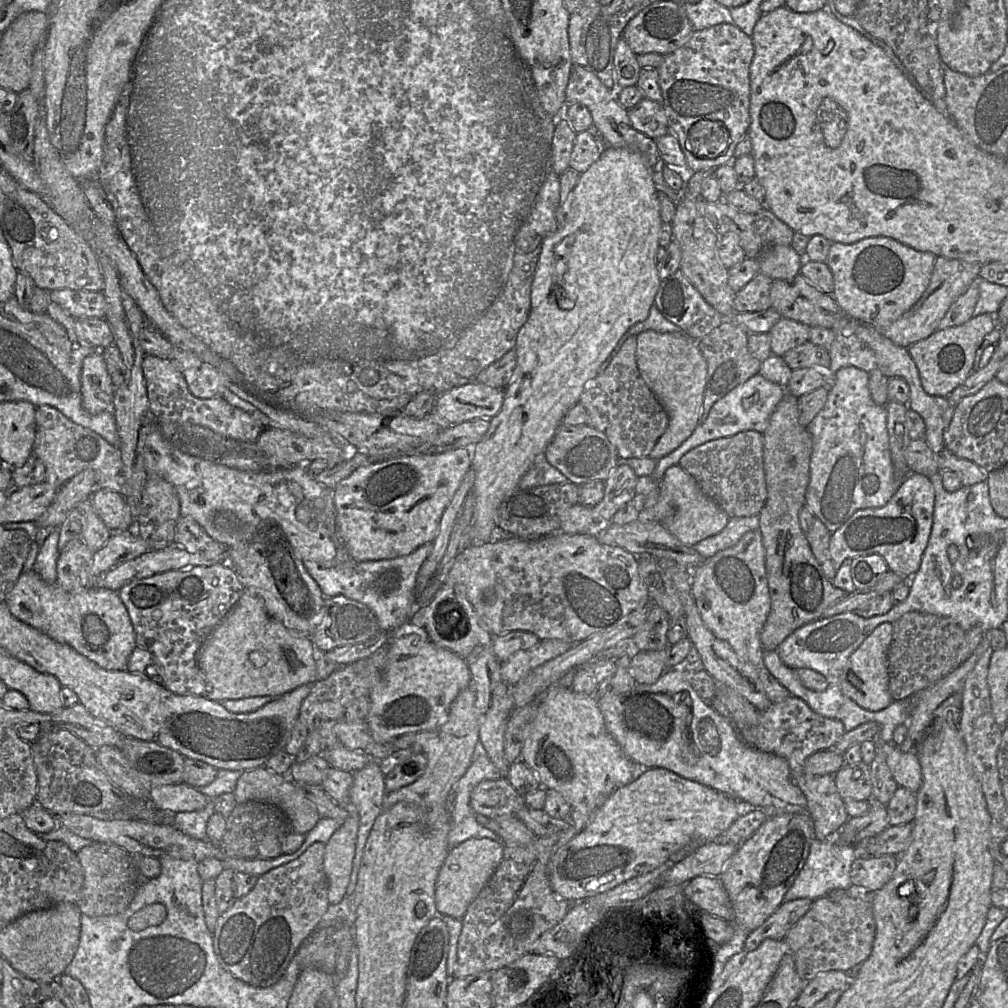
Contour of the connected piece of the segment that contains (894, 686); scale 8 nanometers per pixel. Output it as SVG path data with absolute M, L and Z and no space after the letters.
M911 611L892 623L893 634L888 650L889 691L894 701L909 701L930 688L960 666L957 654L966 631L953 619Z

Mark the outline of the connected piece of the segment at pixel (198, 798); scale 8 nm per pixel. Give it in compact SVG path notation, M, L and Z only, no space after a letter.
M184 783L150 787L148 799L154 808L168 814L201 810L210 802L196 788Z

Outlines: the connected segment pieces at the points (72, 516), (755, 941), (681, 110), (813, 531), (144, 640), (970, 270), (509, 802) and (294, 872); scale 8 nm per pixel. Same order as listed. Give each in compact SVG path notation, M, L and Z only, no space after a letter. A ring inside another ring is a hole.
M89 497L81 501L58 528L59 553L71 541L78 540L93 553L111 538L111 532L93 509Z
M808 898L783 901L760 926L748 934L744 950L756 949L767 938L784 939L787 932L807 913L812 903L813 900Z
M721 23L702 30L694 30L690 38L673 52L662 55L663 62L657 68L658 83L662 92L662 105L669 123L669 132L678 140L685 156L685 173L694 173L732 162L734 151L751 123L750 107L750 64L754 56L752 38L741 31L734 23ZM700 120L722 122L729 132L728 147L715 159L699 159L686 146L687 134L691 126Z
M815 516L813 517L809 530L805 533L813 555L819 563L825 577L830 581L834 579L837 572L829 553L831 534L822 521Z
M227 562L171 570L123 586L118 595L135 631L136 646L151 652L163 669L163 686L177 695L205 696L197 653L206 637L240 599L243 587Z
M936 256L930 282L919 300L889 326L878 330L883 336L904 348L927 338L938 329L940 320L953 302L977 279L982 265L978 262Z
M507 777L485 780L474 787L470 794L470 805L476 815L487 819L515 817L526 806L524 796L510 784Z
M316 842L297 859L259 876L255 887L220 915L213 933L213 942L215 955L226 972L258 988L270 987L283 976L301 945L317 929L330 905L328 881L324 871L325 845Z

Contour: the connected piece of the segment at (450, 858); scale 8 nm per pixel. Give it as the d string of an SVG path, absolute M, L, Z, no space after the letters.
M470 838L450 848L435 885L435 904L438 915L462 919L471 902L501 862L503 850L502 842L489 838Z

